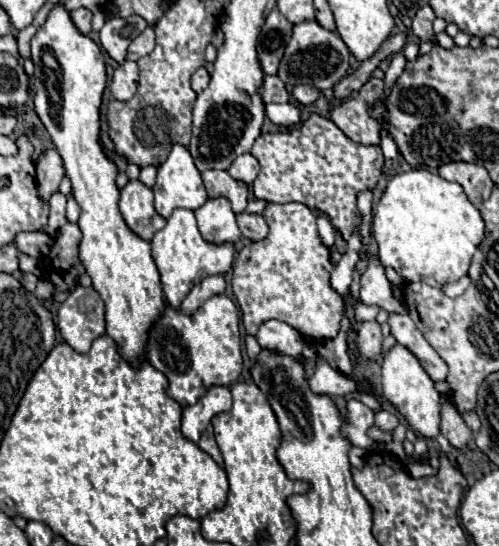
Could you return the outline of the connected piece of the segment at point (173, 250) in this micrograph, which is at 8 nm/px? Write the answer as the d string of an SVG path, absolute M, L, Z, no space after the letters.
M176 208L170 214L170 218L166 220L166 226L154 234L150 244L152 244L152 258L158 266L164 296L170 308L180 308L190 288L198 284L200 280L214 276L214 274L226 274L232 268L232 260L234 260L234 246L206 242L198 232L194 212L184 210L184 208Z

